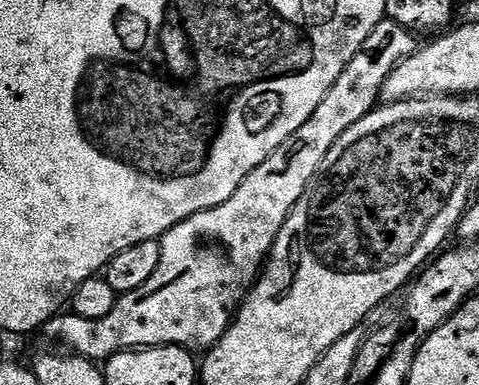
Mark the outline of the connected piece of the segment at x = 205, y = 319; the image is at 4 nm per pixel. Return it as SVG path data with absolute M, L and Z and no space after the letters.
M389 20L376 24L372 36L364 40L362 50L356 52L356 56L348 60L348 68L340 72L340 80L336 80L328 96L320 100L320 108L316 108L316 112L312 112L310 119L291 138L284 140L284 144L280 144L280 148L276 148L276 152L272 152L264 164L257 166L244 179L232 197L216 208L201 210L162 235L160 268L156 268L148 284L140 284L136 292L121 295L116 308L112 308L112 312L100 320L84 320L84 316L73 312L59 313L46 323L45 333L66 342L67 351L91 360L105 360L113 354L119 354L121 350L140 350L152 346L185 346L191 352L205 352L215 346L234 321L238 307L246 301L246 295L258 281L280 228L284 228L292 208L304 196L320 164L324 164L324 156L328 156L332 144L336 144L336 140L340 140L340 136L344 136L352 124L356 124L379 105L384 80L388 80L392 70L402 60L412 56L419 46L419 39L400 24Z

